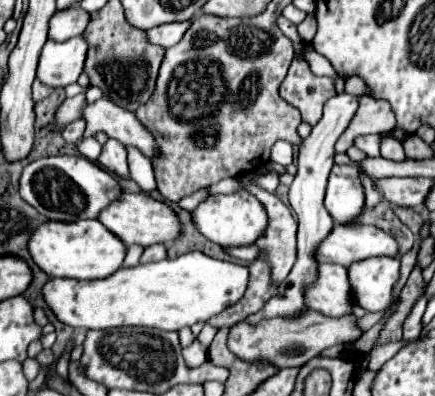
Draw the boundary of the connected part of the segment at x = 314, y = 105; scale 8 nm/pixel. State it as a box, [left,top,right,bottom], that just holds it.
[277,16,337,126]

